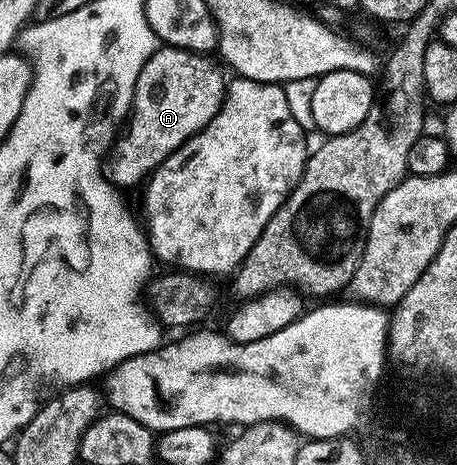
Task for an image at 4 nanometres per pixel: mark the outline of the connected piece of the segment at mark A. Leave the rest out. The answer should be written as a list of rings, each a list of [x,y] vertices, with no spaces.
[[[168,46],[158,47],[155,54],[151,54],[151,58],[147,58],[147,62],[143,66],[143,70],[139,70],[139,78],[135,82],[135,90],[133,91],[133,107],[129,109],[127,117],[127,125],[129,129],[122,131],[120,135],[114,139],[105,160],[105,176],[106,179],[118,190],[126,190],[125,188],[133,188],[137,183],[140,185],[154,170],[161,165],[169,155],[175,151],[179,146],[183,146],[187,141],[193,137],[196,132],[202,132],[206,126],[211,122],[211,118],[215,118],[215,114],[221,109],[221,103],[225,101],[225,89],[227,87],[226,77],[221,77],[221,72],[215,65],[209,61],[208,55],[200,52],[188,52],[182,48],[170,48]]]

